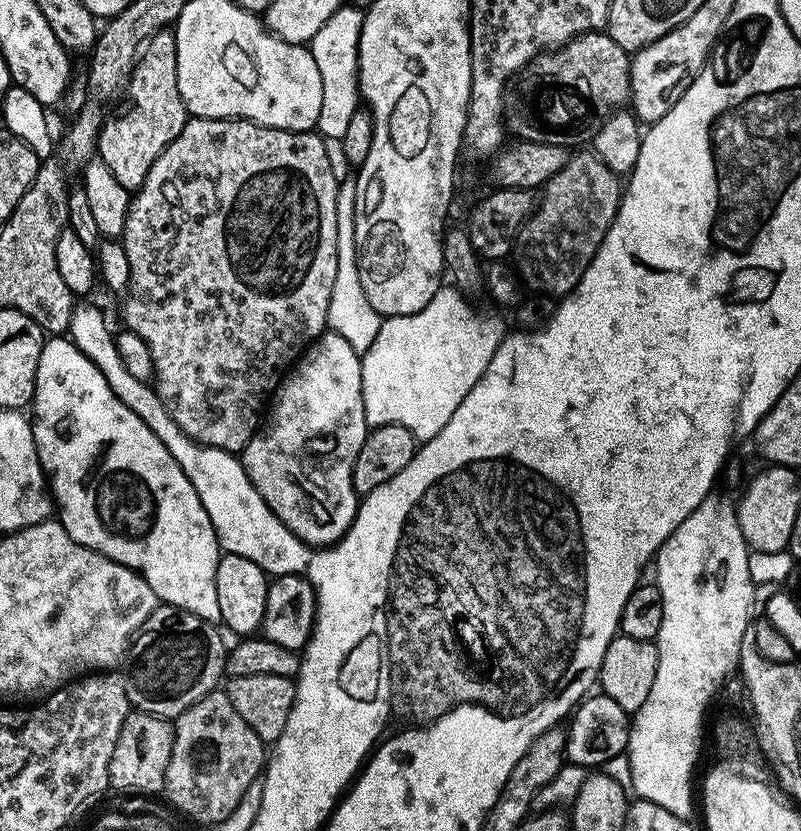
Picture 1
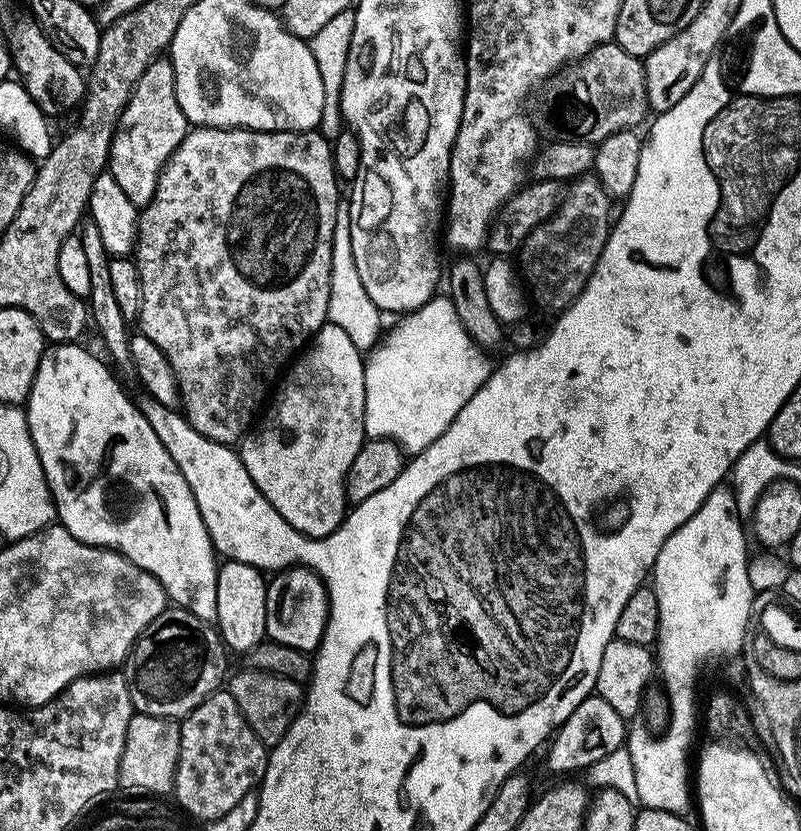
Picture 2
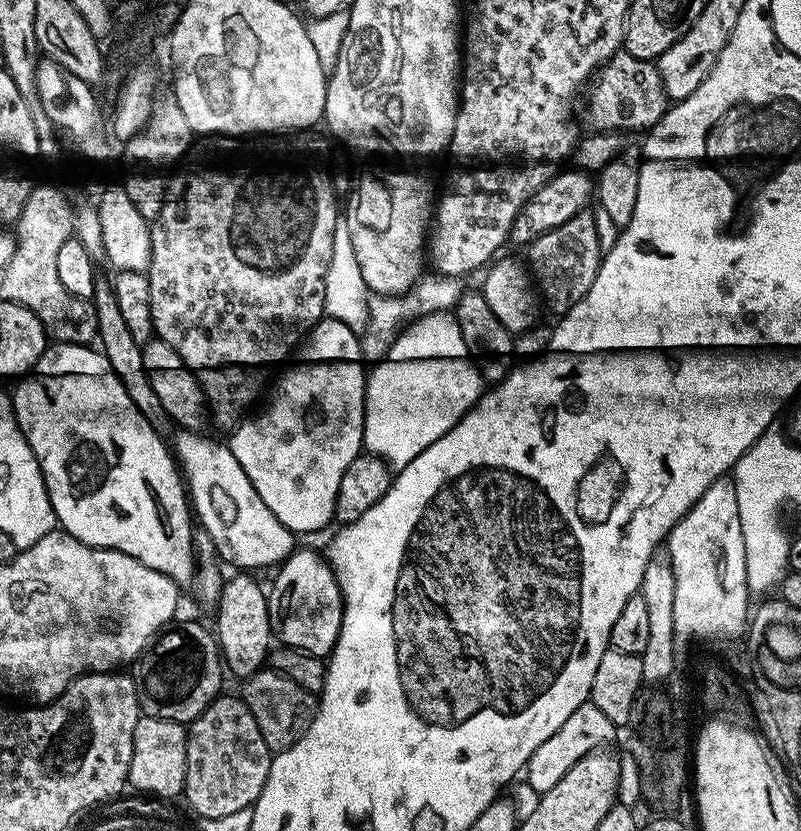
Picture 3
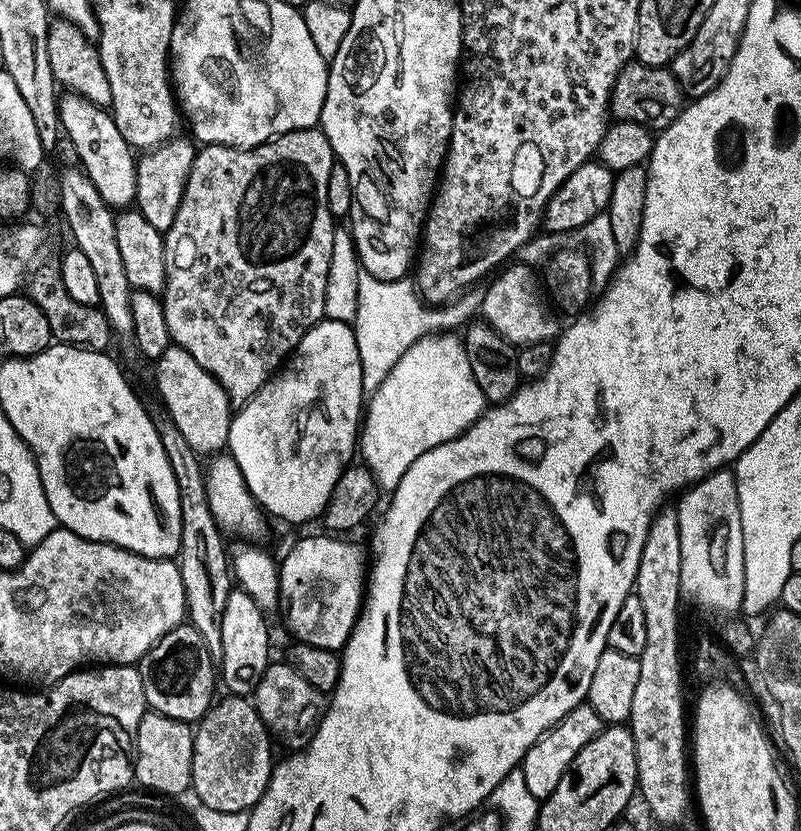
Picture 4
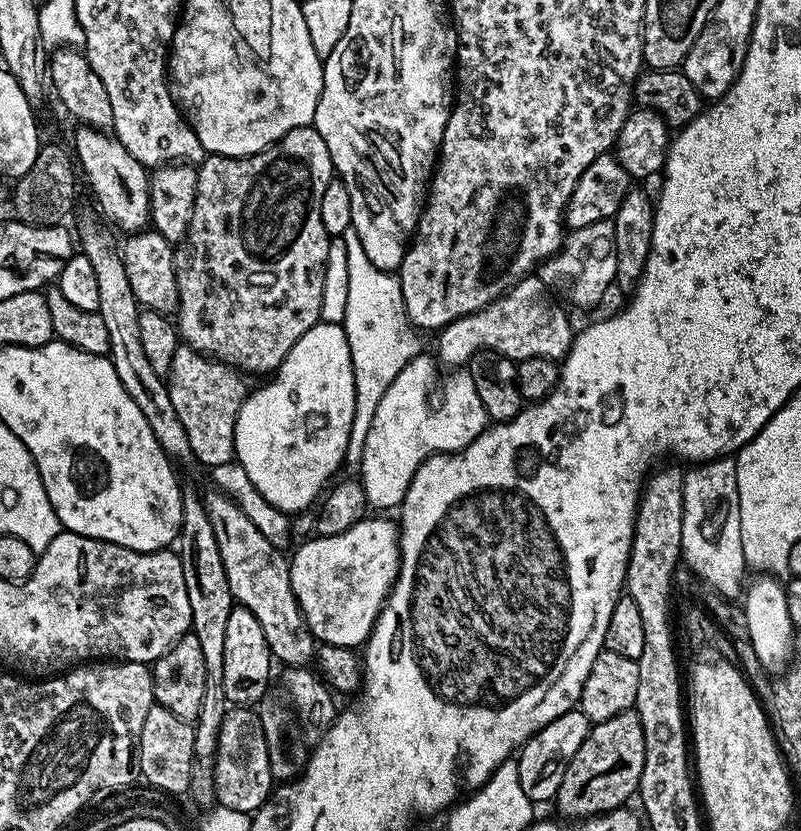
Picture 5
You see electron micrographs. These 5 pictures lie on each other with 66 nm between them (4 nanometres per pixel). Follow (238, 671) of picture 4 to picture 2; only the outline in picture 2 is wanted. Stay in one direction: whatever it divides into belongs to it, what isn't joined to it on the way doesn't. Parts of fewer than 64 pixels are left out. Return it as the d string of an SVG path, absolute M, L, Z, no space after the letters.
M224 560L216 569L216 619L225 649L246 654L266 636L269 581L255 563Z

